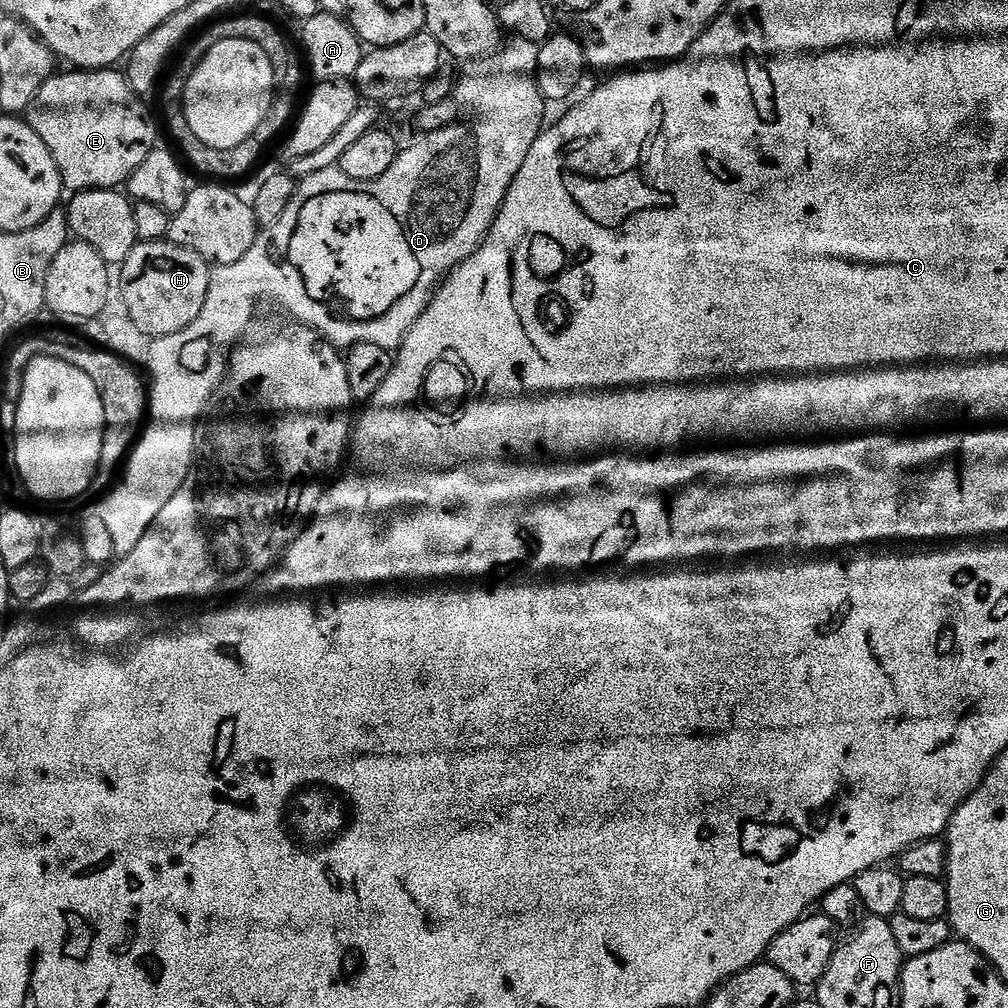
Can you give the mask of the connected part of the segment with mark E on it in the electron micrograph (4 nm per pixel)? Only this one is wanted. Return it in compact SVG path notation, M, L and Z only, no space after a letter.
M64 70L59 74L54 74L40 87L38 94L32 100L32 107L26 113L26 119L30 127L34 130L34 134L38 134L38 138L42 138L42 142L46 142L46 150L50 150L50 154L54 154L54 162L60 171L60 177L64 183L65 189L69 193L88 192L91 188L110 188L119 189L121 186L127 185L128 179L134 174L134 170L138 170L138 166L142 166L142 162L146 162L146 158L152 153L152 149L157 147L156 128L152 125L152 120L148 117L148 112L144 109L145 101L137 96L136 91L128 84L128 77L120 70Z

